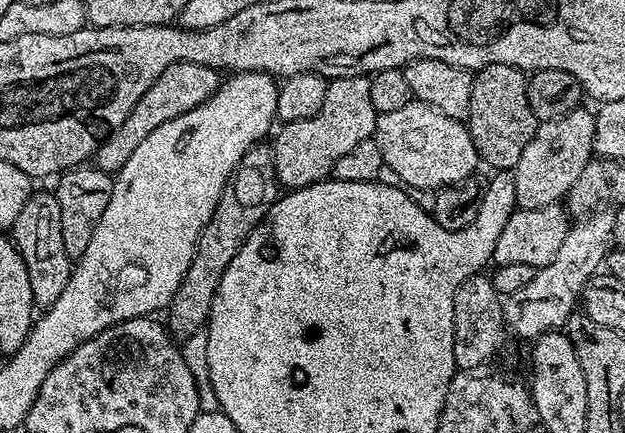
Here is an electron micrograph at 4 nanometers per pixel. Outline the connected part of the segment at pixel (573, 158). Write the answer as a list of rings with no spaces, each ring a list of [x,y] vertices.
[[[579,109],[559,119],[539,123],[532,141],[524,145],[520,161],[512,168],[516,185],[516,201],[521,209],[540,209],[565,200],[572,181],[580,177],[584,165],[594,155],[594,115]]]

